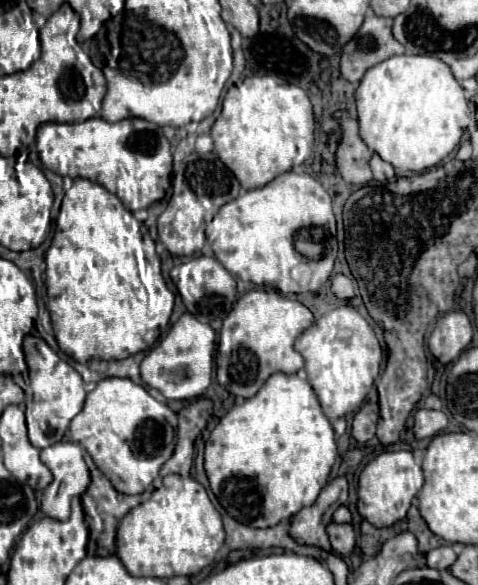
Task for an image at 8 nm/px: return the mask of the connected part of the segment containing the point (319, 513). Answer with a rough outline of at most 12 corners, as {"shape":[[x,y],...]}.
{"shape":[[333,478],[295,514],[291,536],[331,550],[327,522],[347,502],[347,478]]}

